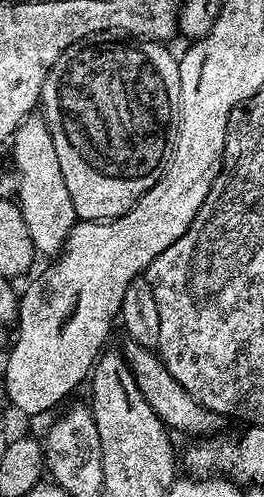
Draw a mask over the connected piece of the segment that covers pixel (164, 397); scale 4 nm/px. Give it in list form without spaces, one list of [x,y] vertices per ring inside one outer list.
[[[128,340],[123,344],[121,356],[129,364],[133,372],[133,380],[137,380],[137,388],[141,388],[141,396],[149,400],[149,408],[157,412],[164,426],[170,428],[176,435],[179,433],[195,434],[191,436],[215,436],[222,431],[219,429],[222,428],[223,422],[225,423],[224,415],[205,408],[192,394],[185,392],[185,388],[181,388],[177,380],[173,380],[173,376],[167,371],[167,365],[154,349],[142,347]]]

